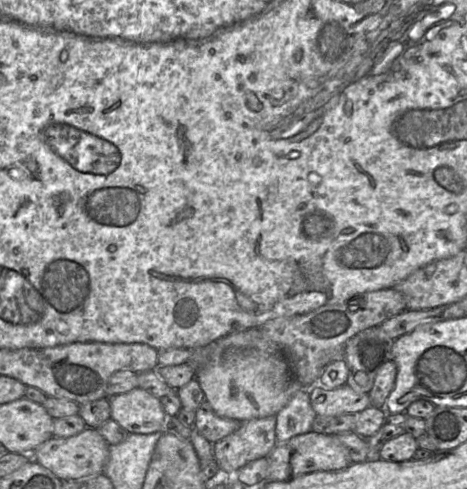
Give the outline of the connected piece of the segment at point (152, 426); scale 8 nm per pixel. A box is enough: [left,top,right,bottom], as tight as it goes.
[109,387,167,433]

